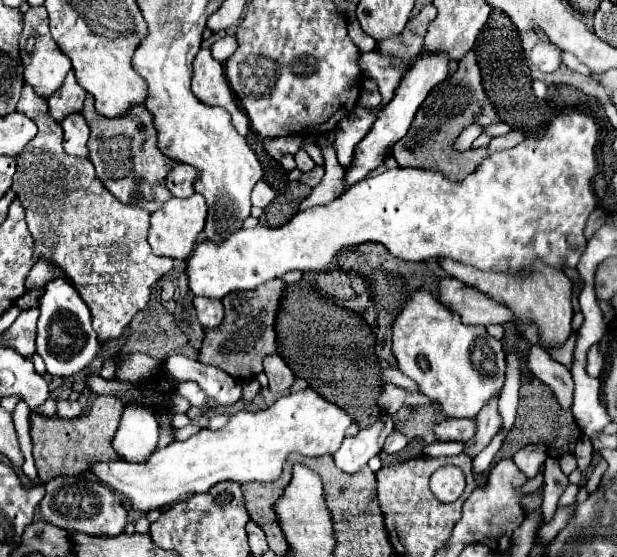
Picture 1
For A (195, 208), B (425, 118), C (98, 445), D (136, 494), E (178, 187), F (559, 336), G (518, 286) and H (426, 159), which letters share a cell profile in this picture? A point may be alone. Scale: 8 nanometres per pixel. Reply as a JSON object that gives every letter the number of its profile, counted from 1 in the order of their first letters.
{"A":1,"B":2,"C":3,"D":4,"E":5,"F":6,"G":6,"H":2}

